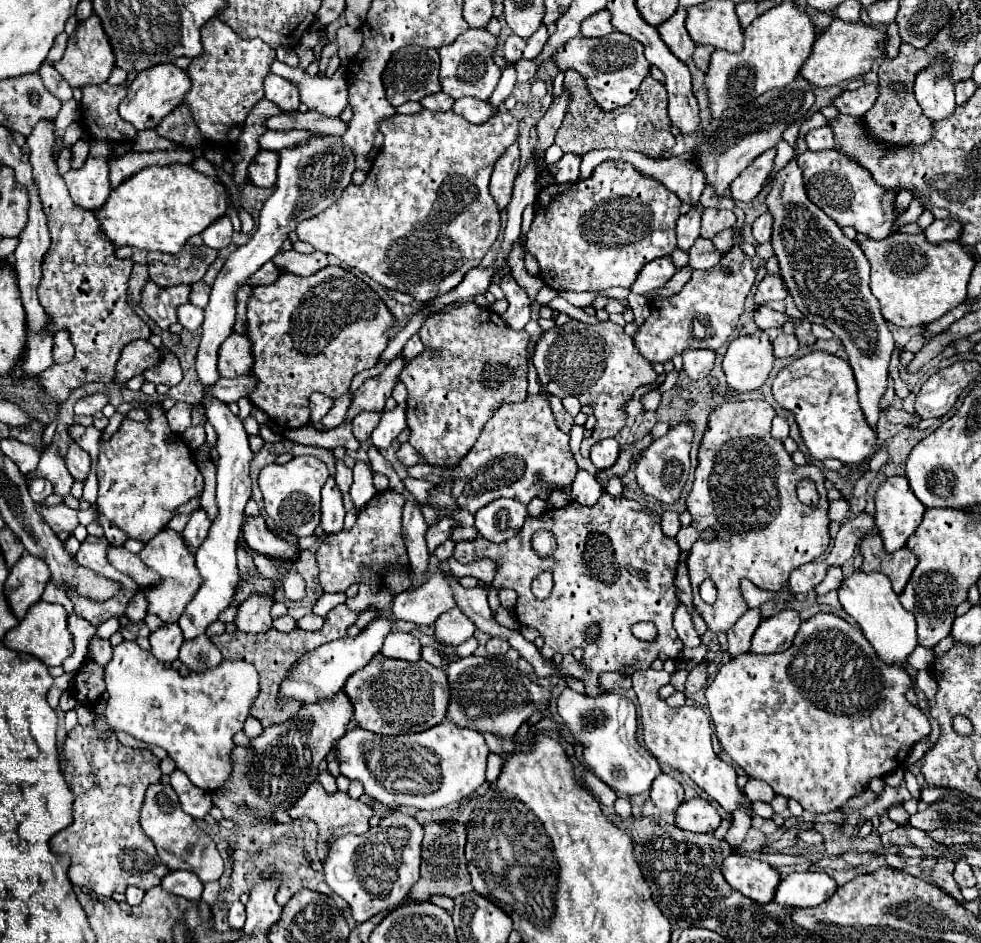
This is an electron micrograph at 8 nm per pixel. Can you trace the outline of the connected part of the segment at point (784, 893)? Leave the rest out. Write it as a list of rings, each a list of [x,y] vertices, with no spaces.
[[[824,871],[790,873],[780,881],[774,901],[784,907],[816,907],[834,895],[836,881]]]

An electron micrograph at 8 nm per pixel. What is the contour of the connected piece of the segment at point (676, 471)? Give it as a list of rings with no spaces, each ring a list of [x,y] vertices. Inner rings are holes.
[[[680,423],[676,427],[670,427],[670,431],[664,437],[656,439],[642,453],[640,461],[636,461],[636,481],[640,489],[662,503],[668,503],[668,505],[676,503],[690,475],[690,445],[692,445],[690,423]]]

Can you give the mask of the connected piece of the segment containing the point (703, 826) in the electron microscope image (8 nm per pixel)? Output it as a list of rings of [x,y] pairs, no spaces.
[[[694,797],[676,809],[676,825],[692,833],[712,833],[720,825],[720,815],[706,799]]]

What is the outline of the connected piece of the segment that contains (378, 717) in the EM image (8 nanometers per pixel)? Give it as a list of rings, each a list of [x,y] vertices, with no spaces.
[[[380,655],[360,671],[356,671],[344,685],[352,705],[354,705],[354,719],[358,727],[364,727],[372,733],[380,735],[408,735],[426,731],[444,721],[448,701],[450,701],[450,687],[446,673],[442,669],[426,663],[426,661],[392,661]]]

